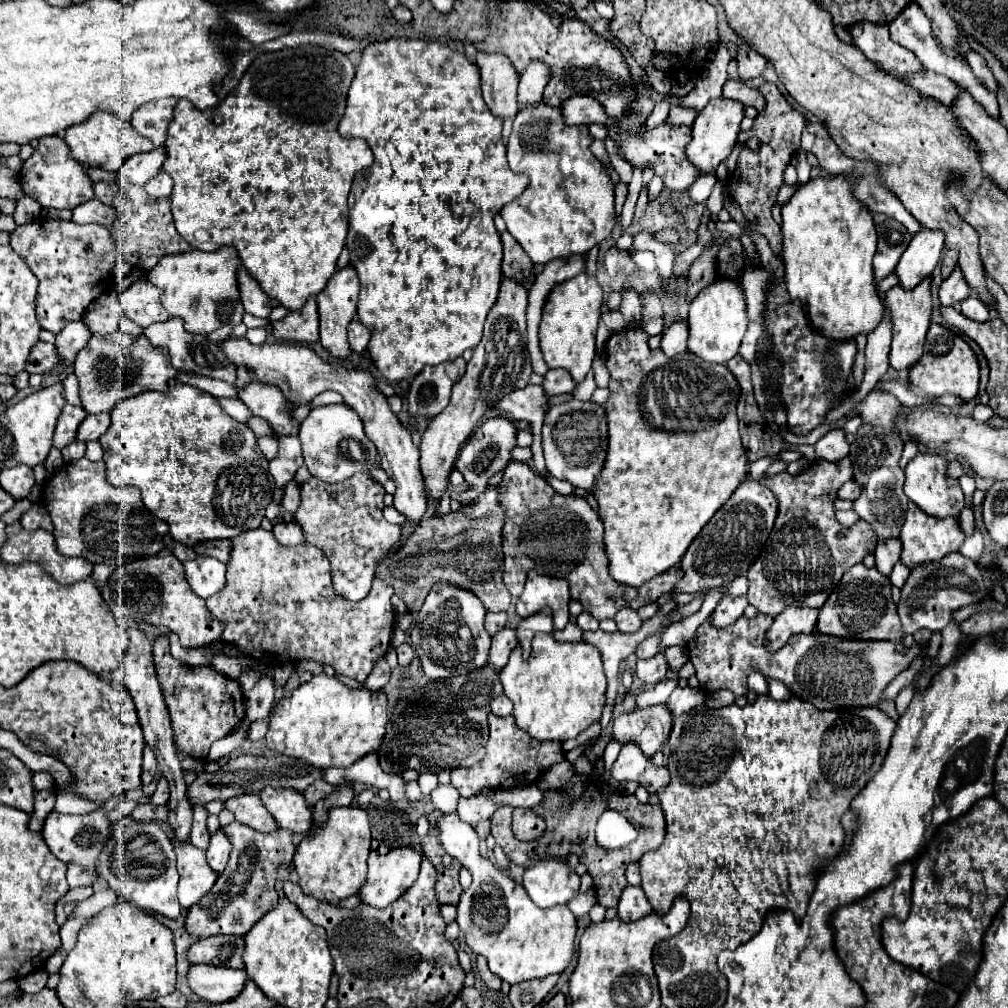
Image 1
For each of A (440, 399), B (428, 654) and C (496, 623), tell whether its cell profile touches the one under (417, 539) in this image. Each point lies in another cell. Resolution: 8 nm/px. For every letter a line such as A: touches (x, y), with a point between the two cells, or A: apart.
A: apart
B: touches (458, 586)
C: touches (496, 612)

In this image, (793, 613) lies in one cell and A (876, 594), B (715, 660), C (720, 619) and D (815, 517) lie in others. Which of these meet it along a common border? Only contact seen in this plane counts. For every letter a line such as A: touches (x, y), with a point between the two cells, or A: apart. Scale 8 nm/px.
A: touches (816, 619)
B: touches (786, 643)
C: apart
D: touches (798, 606)

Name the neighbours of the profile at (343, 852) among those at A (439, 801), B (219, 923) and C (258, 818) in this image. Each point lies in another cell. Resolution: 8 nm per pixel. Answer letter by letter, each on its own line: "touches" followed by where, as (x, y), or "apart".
A: apart
B: touches (294, 852)
C: apart

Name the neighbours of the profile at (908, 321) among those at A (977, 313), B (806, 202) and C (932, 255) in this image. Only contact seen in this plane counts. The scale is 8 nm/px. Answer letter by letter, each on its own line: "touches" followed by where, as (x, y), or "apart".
A: apart
B: touches (883, 303)
C: touches (915, 286)

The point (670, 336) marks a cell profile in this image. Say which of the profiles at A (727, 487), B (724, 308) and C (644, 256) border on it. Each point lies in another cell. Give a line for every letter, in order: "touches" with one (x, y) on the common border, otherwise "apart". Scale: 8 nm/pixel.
A: touches (671, 357)
B: touches (686, 335)
C: apart

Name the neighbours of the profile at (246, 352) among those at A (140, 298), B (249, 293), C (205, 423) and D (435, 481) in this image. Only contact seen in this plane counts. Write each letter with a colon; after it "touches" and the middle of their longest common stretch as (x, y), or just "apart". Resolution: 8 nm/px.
A: apart
B: apart
C: apart
D: touches (421, 475)

